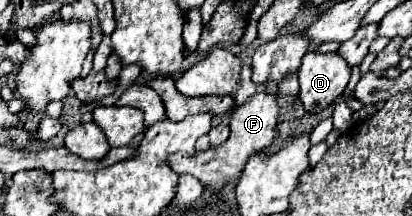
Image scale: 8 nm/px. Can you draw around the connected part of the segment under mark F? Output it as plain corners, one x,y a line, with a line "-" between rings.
254,94
248,98
242,106
238,106
230,118
230,138
206,152
194,152
192,156
186,154
170,154
168,156
168,166
176,174
194,174
196,178
202,180
204,186
208,188
222,188
226,182
236,180
246,164
246,160
256,154
266,150
276,134
276,124
278,124
278,102
276,94

